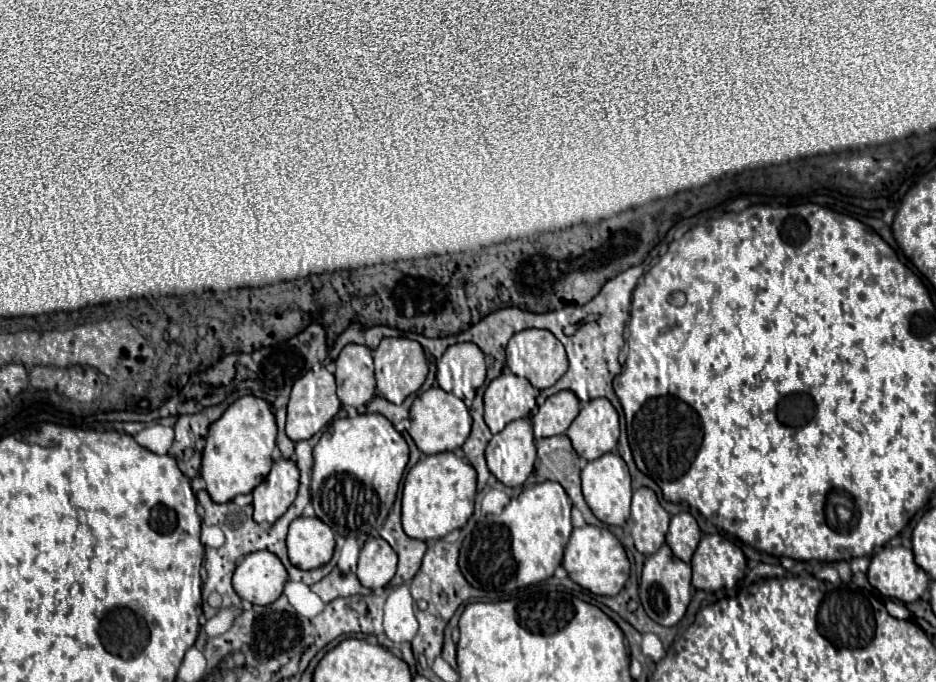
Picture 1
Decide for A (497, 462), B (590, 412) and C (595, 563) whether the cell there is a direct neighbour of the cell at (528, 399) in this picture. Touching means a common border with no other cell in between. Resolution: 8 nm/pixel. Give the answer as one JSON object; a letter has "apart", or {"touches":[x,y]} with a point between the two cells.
{"A":{"touches":[508,423]},"B":"apart","C":"apart"}

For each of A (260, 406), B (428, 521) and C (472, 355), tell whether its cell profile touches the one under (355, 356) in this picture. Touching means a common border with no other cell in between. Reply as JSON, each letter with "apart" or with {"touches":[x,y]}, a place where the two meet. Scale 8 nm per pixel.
{"A":"apart","B":"apart","C":"apart"}

